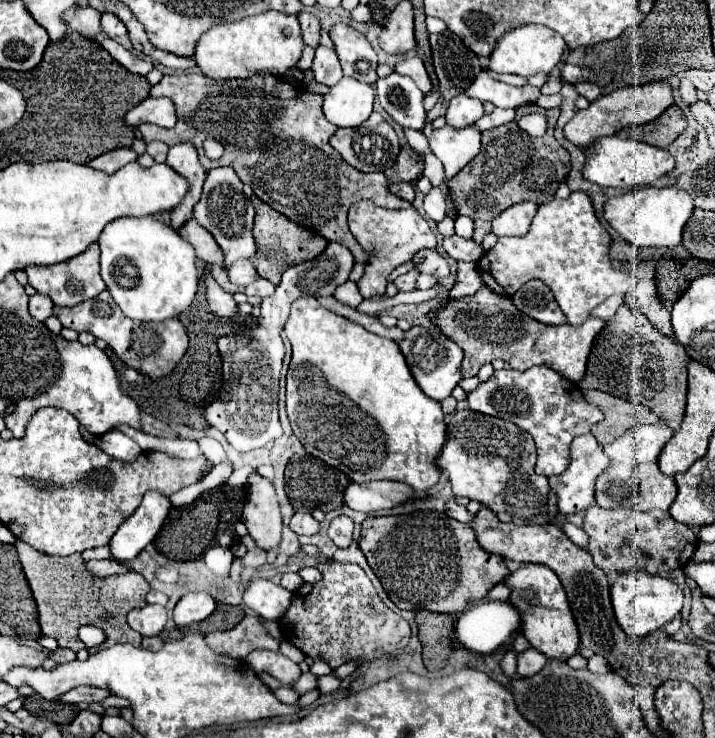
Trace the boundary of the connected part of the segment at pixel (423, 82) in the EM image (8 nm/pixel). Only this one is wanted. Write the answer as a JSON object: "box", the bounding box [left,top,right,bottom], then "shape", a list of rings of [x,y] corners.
{"box":[396,55,432,95],"shape":[[[404,55],[402,61],[396,65],[396,73],[400,75],[408,75],[414,79],[414,83],[418,85],[418,89],[426,95],[432,91],[432,81],[426,73],[426,67],[422,63],[422,59],[418,55]]]}

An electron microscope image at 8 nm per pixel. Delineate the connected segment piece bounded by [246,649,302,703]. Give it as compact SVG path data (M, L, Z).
M252 651L248 657L246 657L246 663L248 667L252 667L252 671L256 673L268 673L272 675L274 679L278 679L282 685L282 693L276 693L276 697L282 701L282 703L296 703L298 701L298 693L294 691L294 683L298 681L298 677L302 675L300 667L290 661L288 657L284 657L282 653L274 653L274 651Z

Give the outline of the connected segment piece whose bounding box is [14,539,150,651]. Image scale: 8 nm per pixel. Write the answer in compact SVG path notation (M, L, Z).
M20 539L14 543L14 547L18 551L26 579L38 603L40 627L44 635L54 637L60 647L80 651L84 649L84 643L78 639L78 629L82 625L98 625L108 635L108 641L102 645L104 649L116 643L130 643L134 647L142 643L142 635L136 633L126 621L128 611L146 605L146 593L150 591L150 585L140 573L130 571L124 575L110 575L104 579L96 579L94 575L88 575L88 571L84 571L86 561L78 553L68 557L52 557L36 551L34 547L30 547Z

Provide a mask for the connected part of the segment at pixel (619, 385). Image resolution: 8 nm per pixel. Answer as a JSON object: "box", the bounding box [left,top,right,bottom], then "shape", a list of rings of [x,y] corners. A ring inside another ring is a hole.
{"box":[578,305,688,431],"shape":[[[620,305],[618,313],[604,325],[594,339],[586,375],[578,383],[580,389],[598,389],[614,397],[630,399],[650,407],[662,423],[678,431],[686,407],[686,365],[688,353],[684,345],[672,337],[662,335],[652,323],[628,305]]]}

